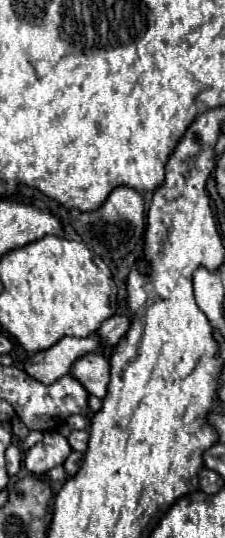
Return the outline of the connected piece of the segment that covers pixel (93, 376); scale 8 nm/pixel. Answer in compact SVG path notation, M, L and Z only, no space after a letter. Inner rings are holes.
M90 353L78 359L70 371L90 395L96 395L98 399L104 399L108 393L110 383L110 363L100 353Z

